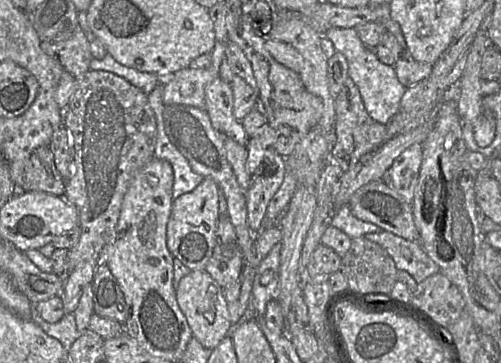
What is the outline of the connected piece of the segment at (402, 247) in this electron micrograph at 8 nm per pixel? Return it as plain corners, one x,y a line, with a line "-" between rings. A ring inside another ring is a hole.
367,233
365,238
379,244
392,257
398,270
408,272
417,283
440,271
420,241
410,241
393,233

